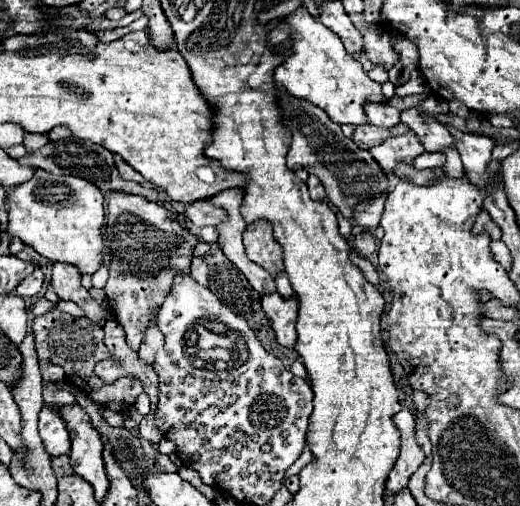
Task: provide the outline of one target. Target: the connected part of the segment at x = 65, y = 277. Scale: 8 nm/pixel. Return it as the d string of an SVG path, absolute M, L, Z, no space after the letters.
M54 263L52 273L52 287L60 299L74 301L90 321L100 323L104 319L104 309L90 297L88 289L80 283L80 273L72 265L66 263Z

